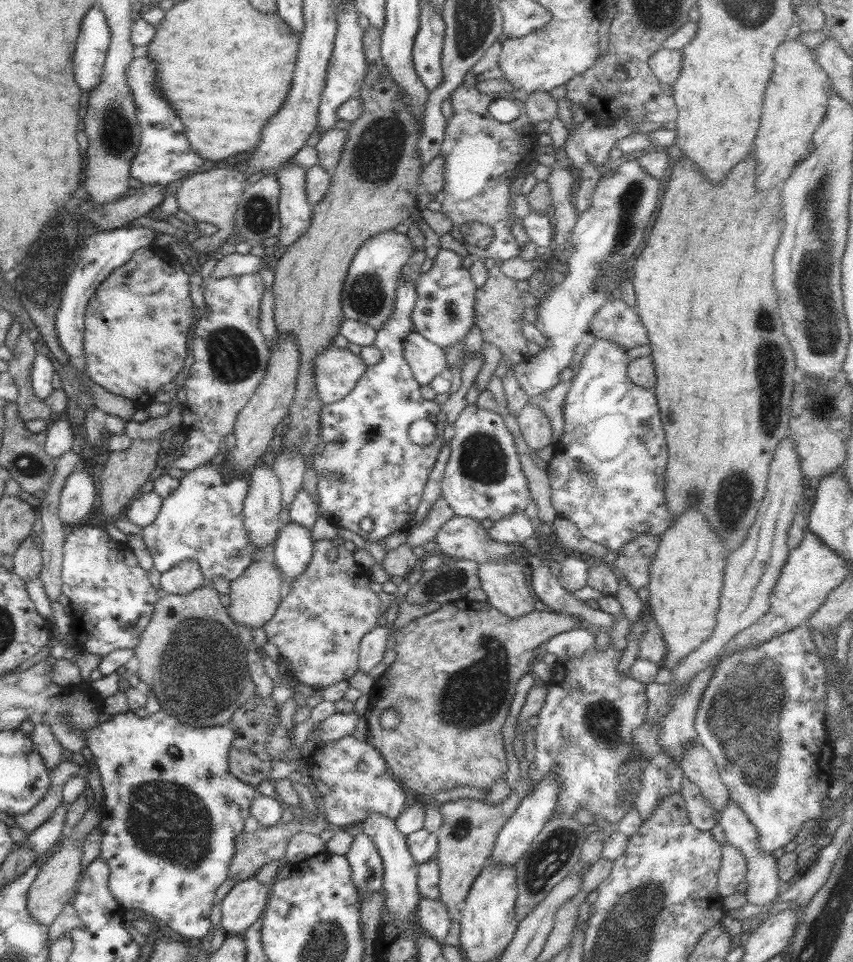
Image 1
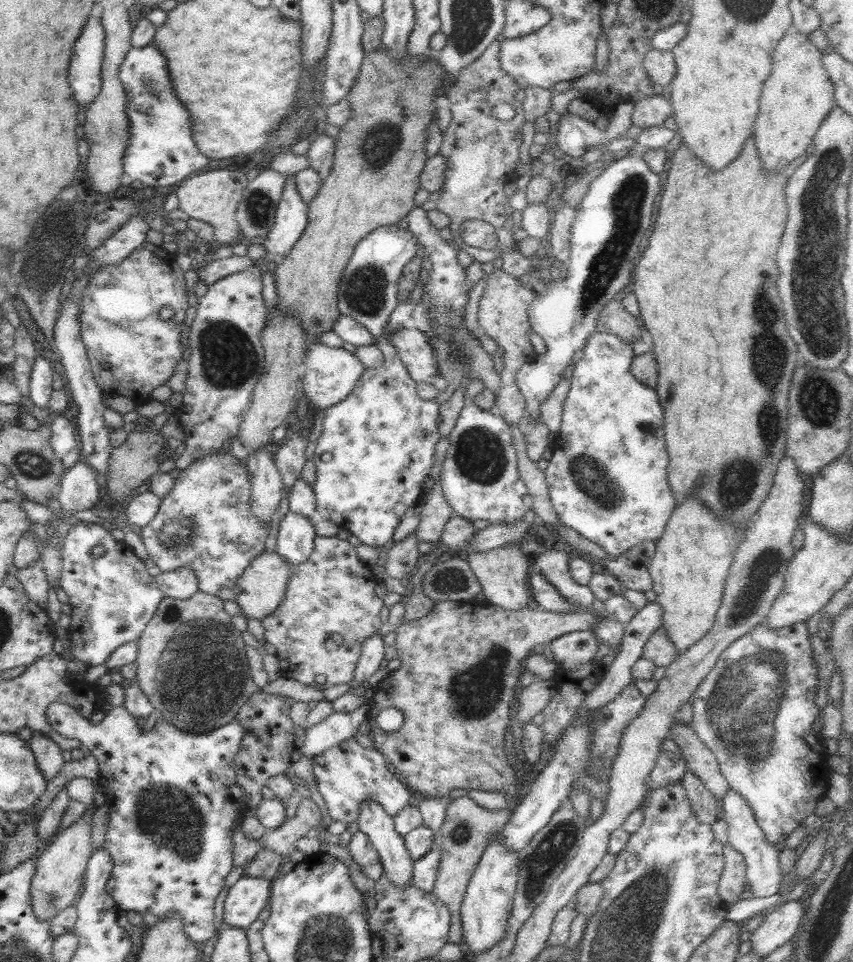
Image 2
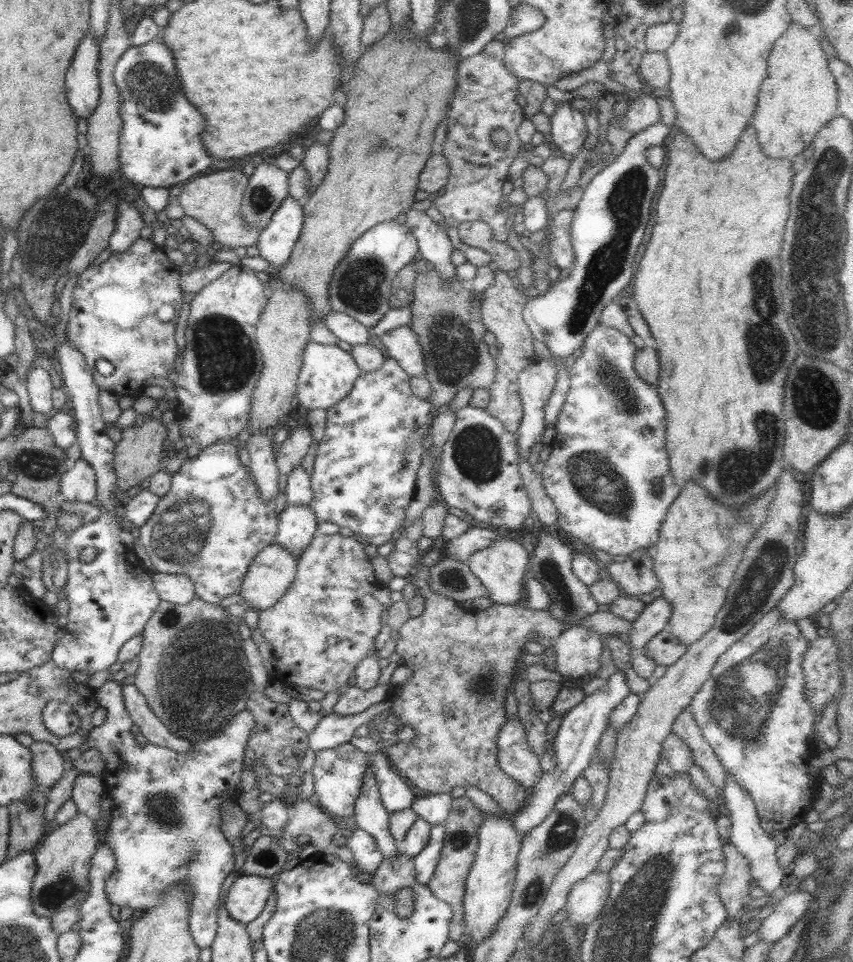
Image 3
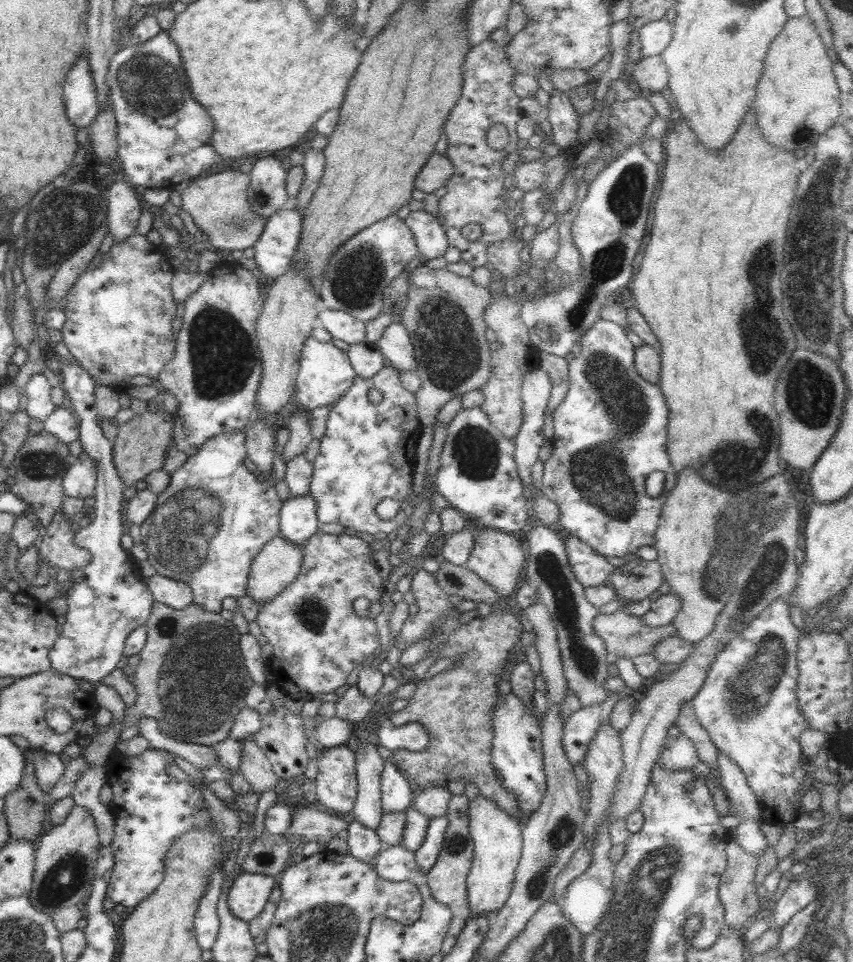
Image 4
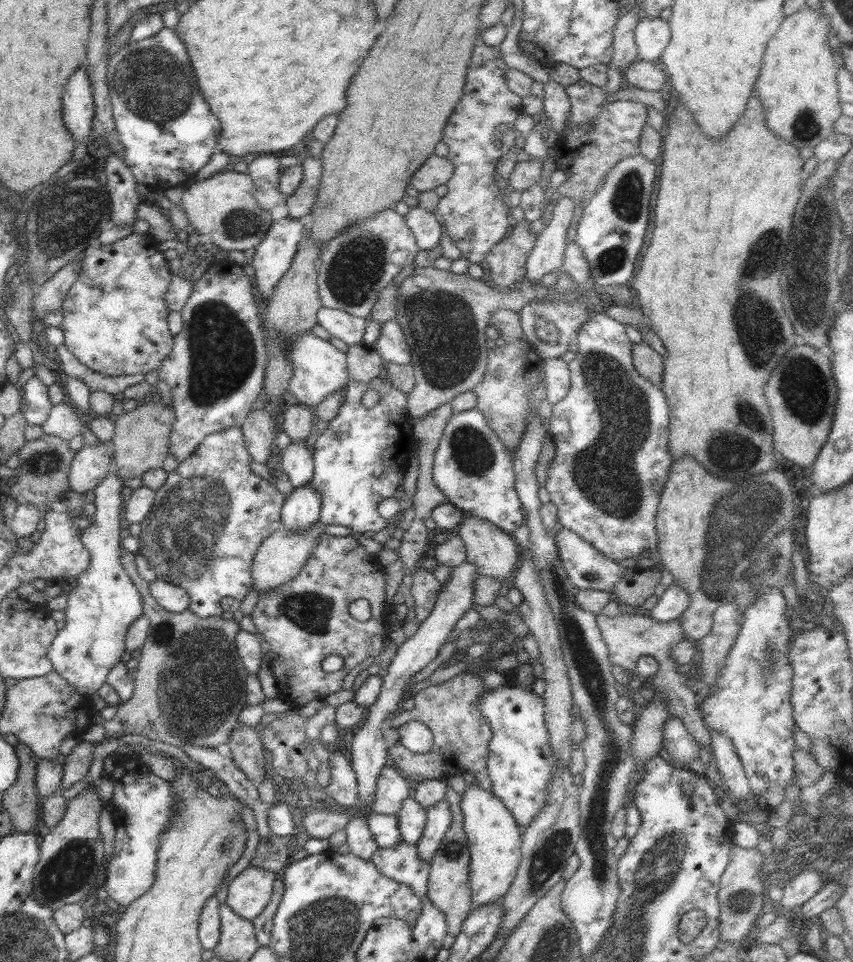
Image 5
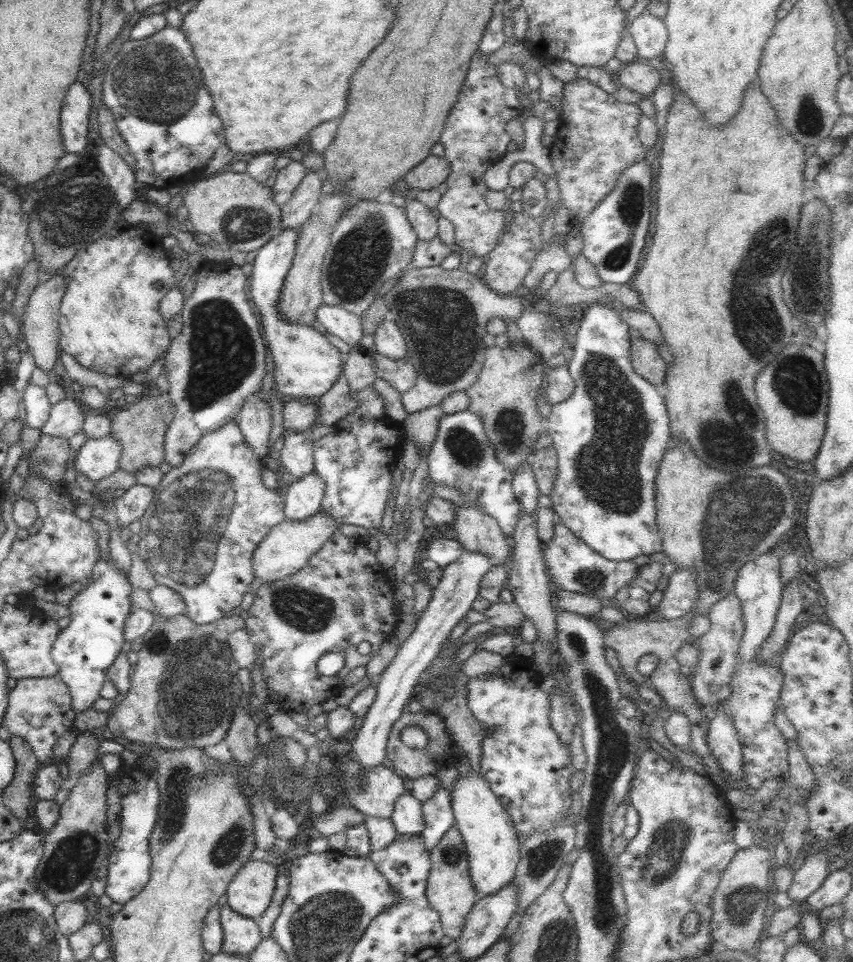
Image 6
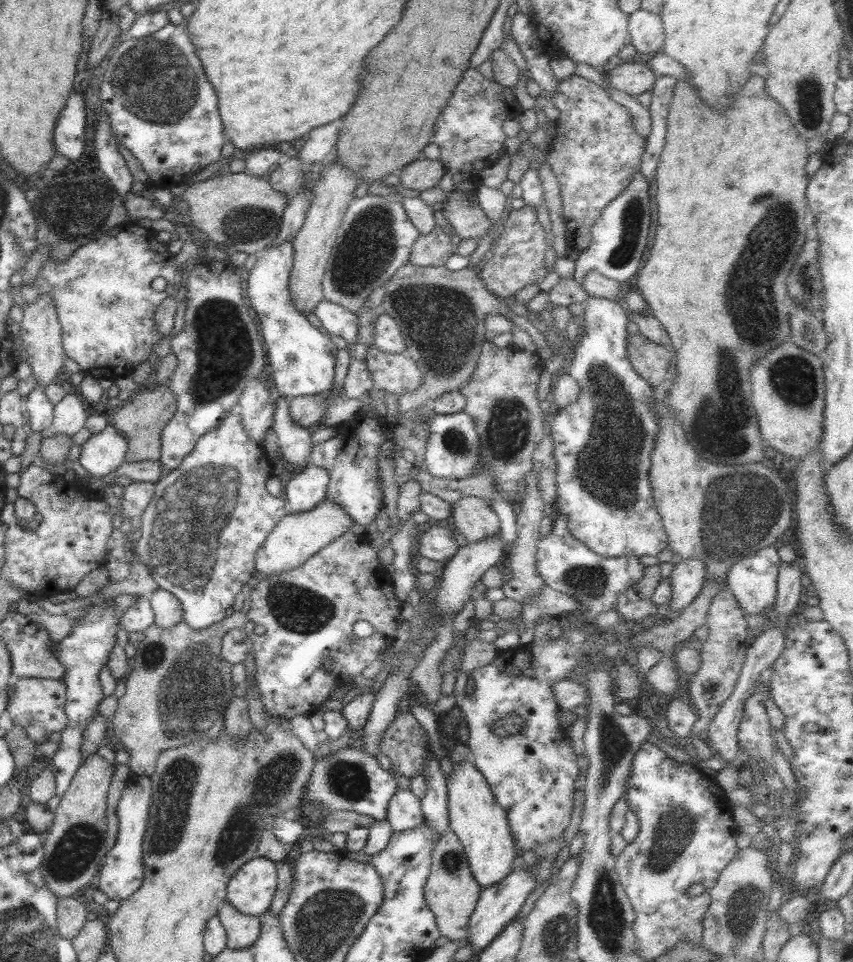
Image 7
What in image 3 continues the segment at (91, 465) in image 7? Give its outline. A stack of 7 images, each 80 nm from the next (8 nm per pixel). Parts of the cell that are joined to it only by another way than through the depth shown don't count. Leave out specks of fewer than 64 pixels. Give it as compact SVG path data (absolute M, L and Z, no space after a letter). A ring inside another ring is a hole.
M79 459L61 477L60 495L65 502L91 503L96 500L98 494L95 471L90 464Z

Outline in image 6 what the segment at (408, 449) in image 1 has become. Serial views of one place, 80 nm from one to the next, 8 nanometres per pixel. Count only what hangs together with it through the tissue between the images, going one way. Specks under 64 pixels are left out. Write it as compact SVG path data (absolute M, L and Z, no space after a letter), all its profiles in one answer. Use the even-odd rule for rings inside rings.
M373 385L349 391L355 409L330 427L329 435L313 442L314 472L324 482L321 511L336 524L378 530L393 488L392 472L403 454L405 428L386 415L384 401Z

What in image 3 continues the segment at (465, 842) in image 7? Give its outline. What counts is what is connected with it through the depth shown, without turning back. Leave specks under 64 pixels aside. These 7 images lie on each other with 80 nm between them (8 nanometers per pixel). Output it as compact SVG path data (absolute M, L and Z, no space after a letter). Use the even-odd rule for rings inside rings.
M486 813L478 827L478 846L470 872L465 880L463 900L464 924L470 930L472 945L484 942L496 930L496 924L504 918L515 887L516 865L523 836L517 833L512 819L498 813Z

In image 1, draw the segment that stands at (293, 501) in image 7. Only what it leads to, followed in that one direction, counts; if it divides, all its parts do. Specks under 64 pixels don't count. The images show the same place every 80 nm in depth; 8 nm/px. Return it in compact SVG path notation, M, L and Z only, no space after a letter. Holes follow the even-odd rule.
M290 521L284 525L274 541L272 562L282 574L284 592L292 580L296 580L306 570L313 555L313 538L310 531Z

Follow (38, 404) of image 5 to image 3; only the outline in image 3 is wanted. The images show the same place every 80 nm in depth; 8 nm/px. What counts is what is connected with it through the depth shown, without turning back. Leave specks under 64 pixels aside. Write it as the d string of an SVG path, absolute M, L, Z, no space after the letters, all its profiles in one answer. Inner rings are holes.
M47 365L32 367L25 381L33 412L42 412L46 415L53 413L51 396L54 388L52 387L50 375L48 375Z

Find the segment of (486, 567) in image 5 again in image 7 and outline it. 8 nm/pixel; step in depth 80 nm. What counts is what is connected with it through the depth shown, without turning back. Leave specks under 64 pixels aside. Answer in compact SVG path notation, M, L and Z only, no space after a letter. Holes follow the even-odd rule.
M470 496L456 500L451 506L456 528L464 534L467 544L500 537L500 520L484 499Z

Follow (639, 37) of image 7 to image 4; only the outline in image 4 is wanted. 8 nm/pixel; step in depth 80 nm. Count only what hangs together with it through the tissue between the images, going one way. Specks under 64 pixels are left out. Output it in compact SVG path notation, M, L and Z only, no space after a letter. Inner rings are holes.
M666 19L654 20L642 26L639 43L641 44L641 56L661 55L674 36L672 23Z

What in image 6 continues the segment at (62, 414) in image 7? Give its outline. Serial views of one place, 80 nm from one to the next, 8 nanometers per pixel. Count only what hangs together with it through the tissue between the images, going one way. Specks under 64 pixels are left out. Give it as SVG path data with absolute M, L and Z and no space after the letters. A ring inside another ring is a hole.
M65 397L51 406L48 422L40 429L41 433L70 440L83 431L86 413L82 403Z

